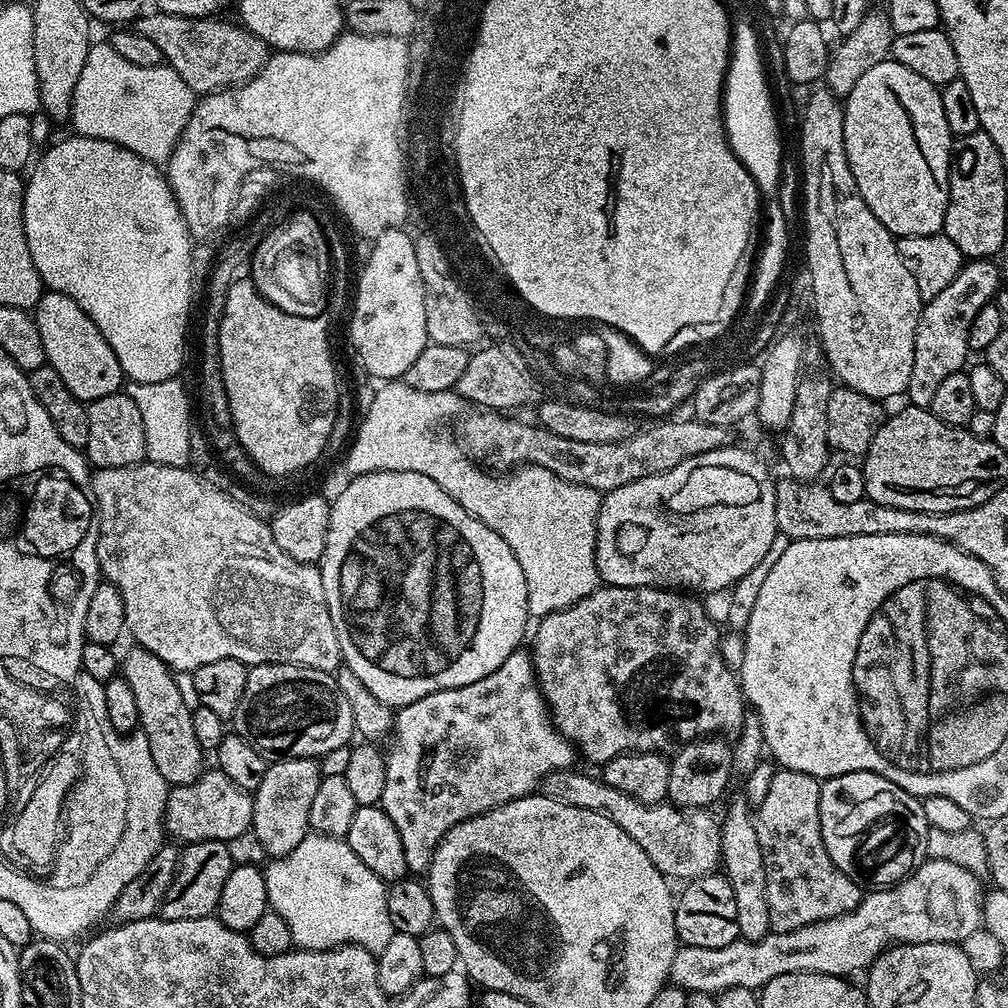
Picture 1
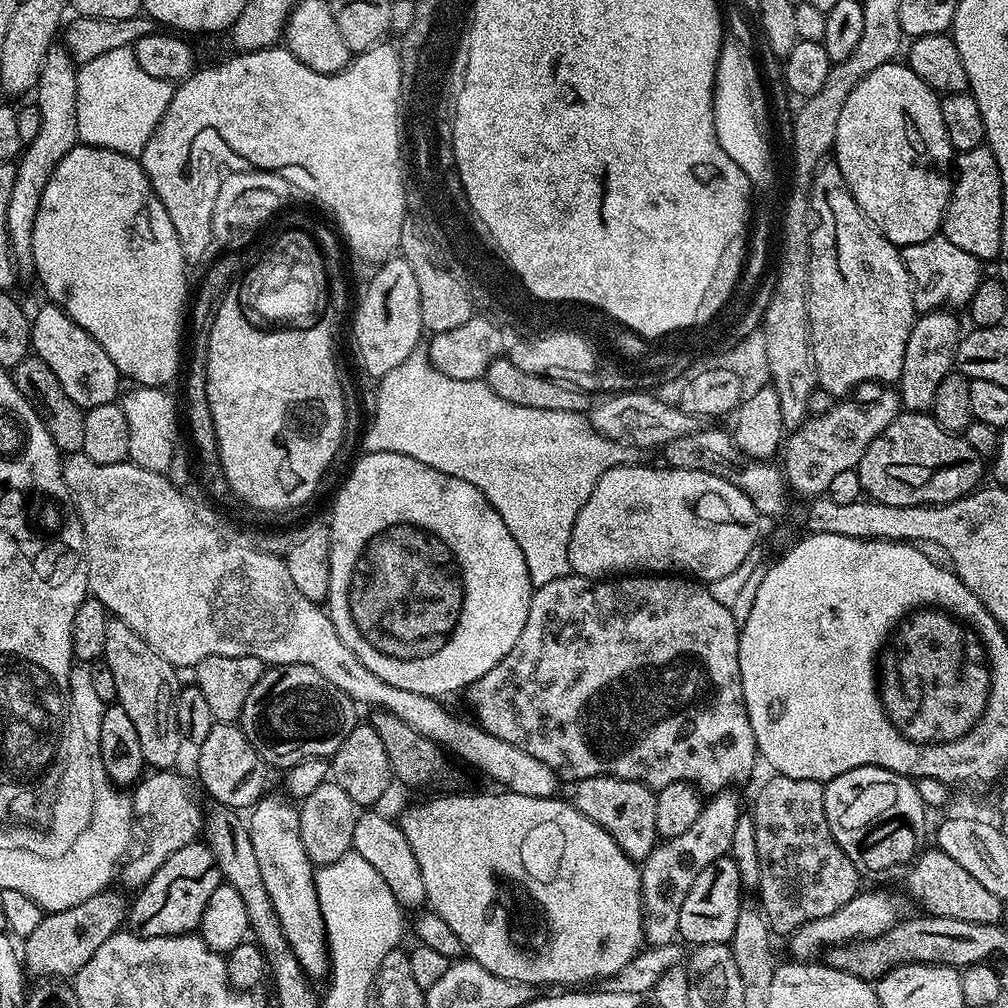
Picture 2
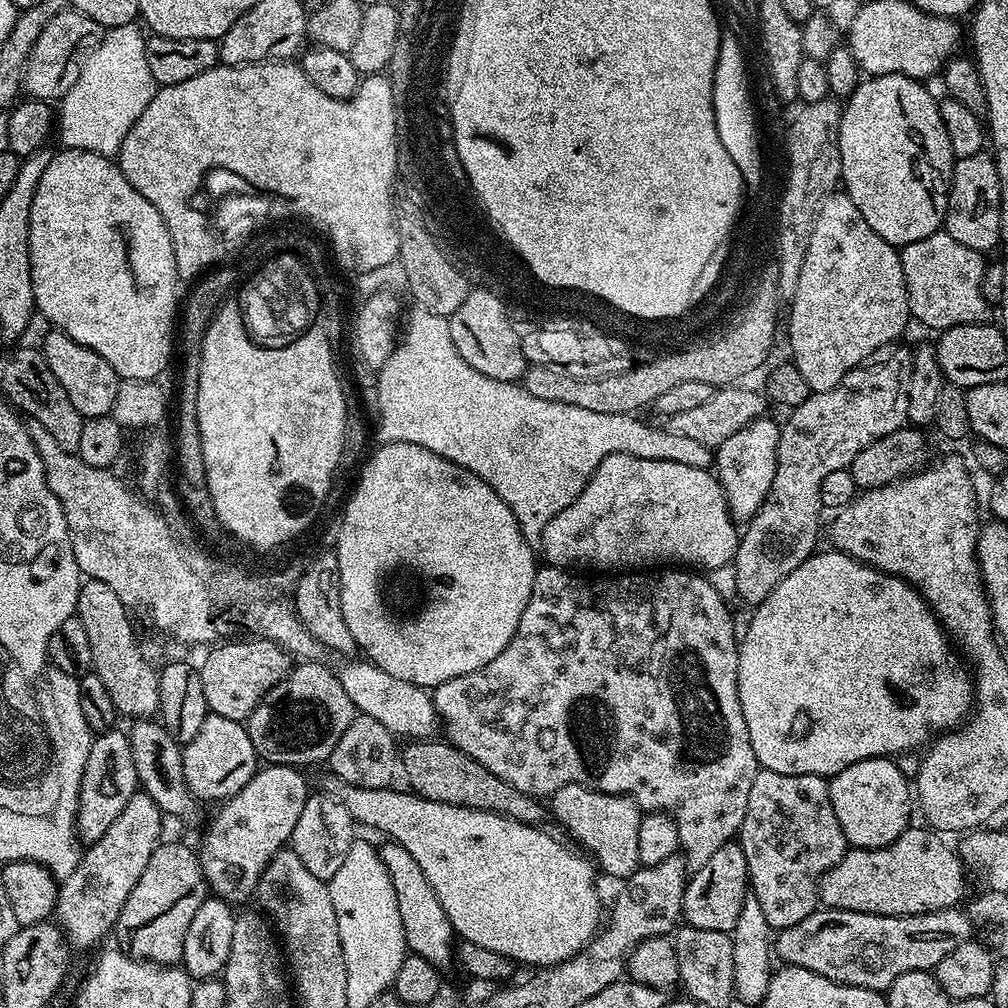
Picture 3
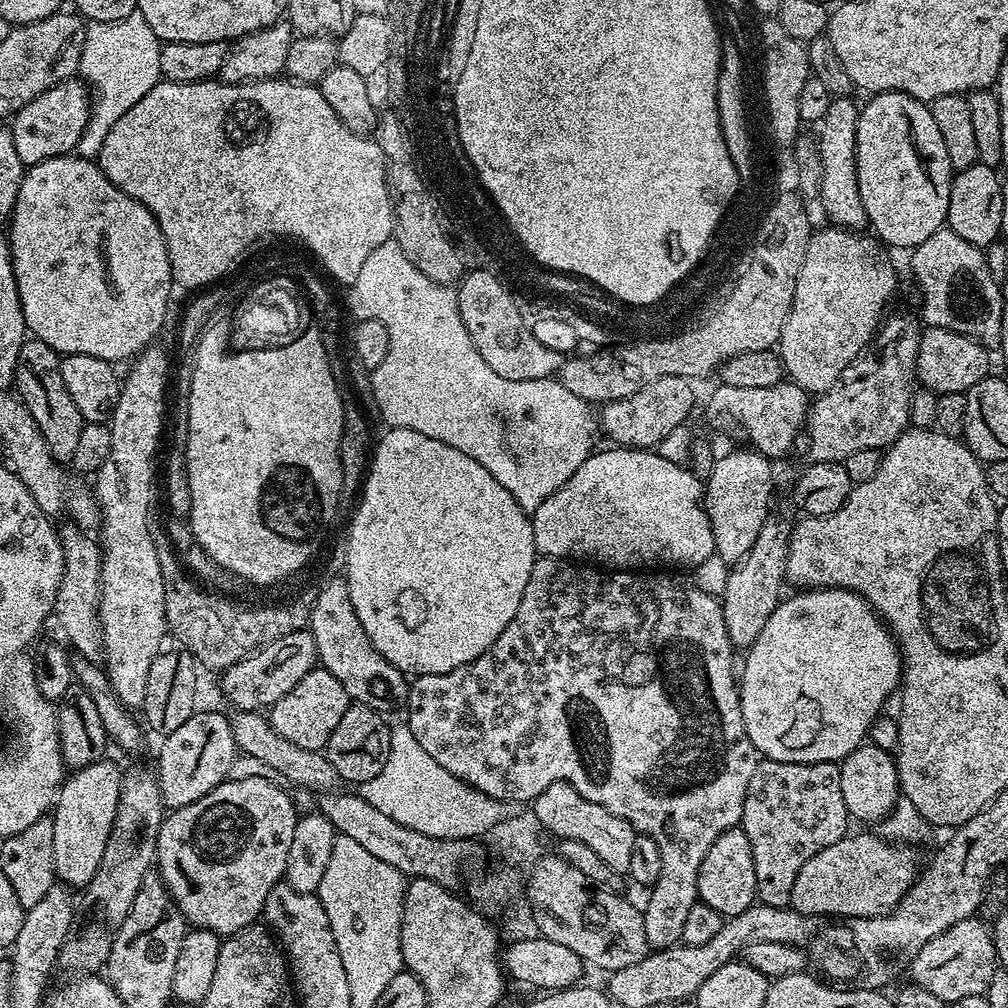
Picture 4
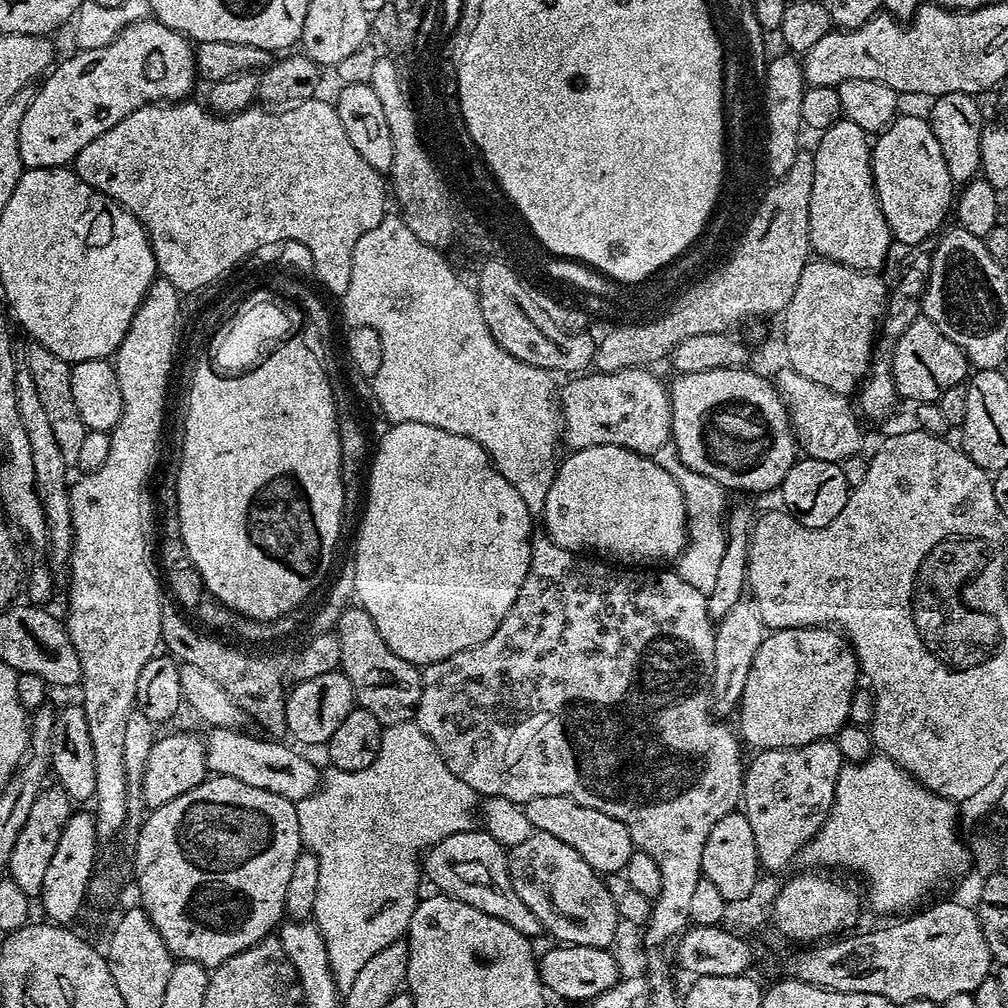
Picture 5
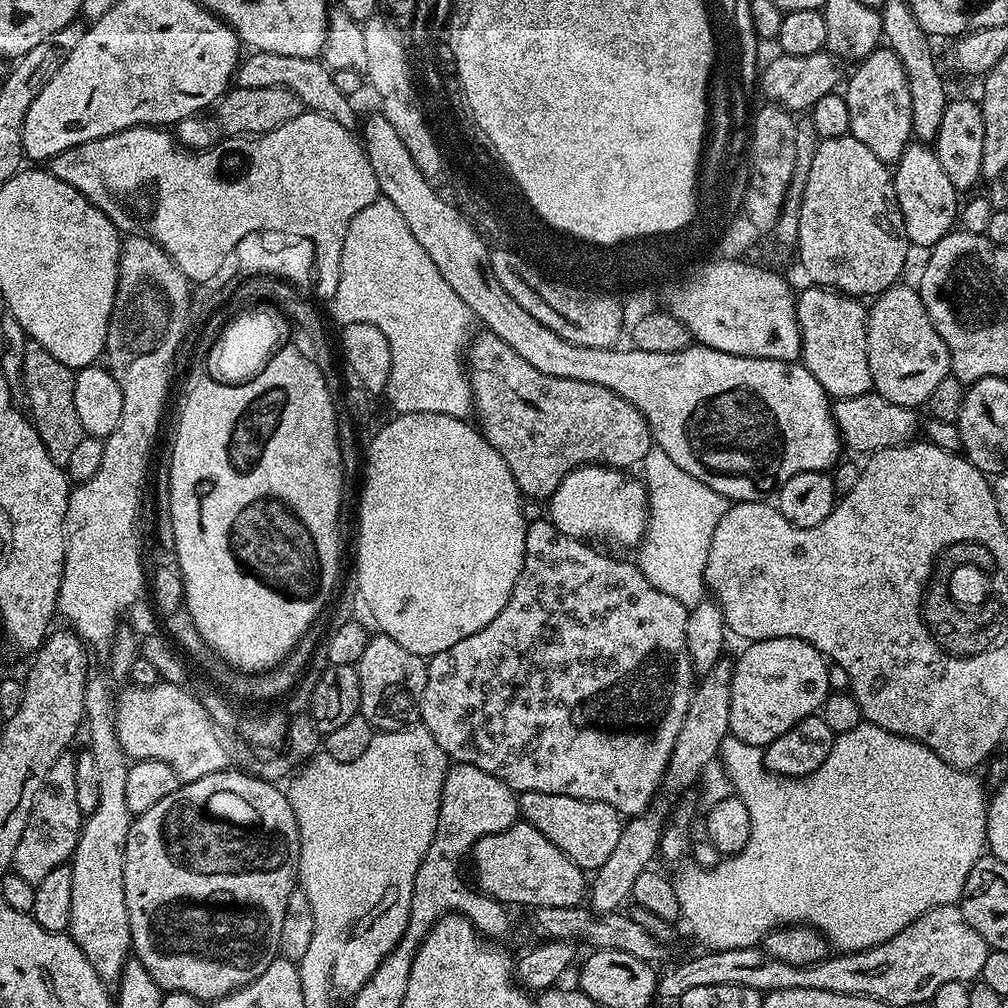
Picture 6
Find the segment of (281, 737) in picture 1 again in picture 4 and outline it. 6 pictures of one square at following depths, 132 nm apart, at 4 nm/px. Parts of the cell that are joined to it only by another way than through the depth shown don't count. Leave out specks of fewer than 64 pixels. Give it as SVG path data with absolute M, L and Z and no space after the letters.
M317 666L312 669L310 674L306 674L306 678L302 678L302 682L298 682L298 686L294 686L294 690L290 690L290 694L278 698L278 702L271 705L270 719L274 730L278 730L278 734L282 734L282 738L286 738L286 742L294 742L294 746L302 746L302 750L319 752L327 749L330 734L334 734L338 721L342 719L342 714L346 714L349 703L342 682L338 682L338 678L334 678L334 674L330 674L325 668Z

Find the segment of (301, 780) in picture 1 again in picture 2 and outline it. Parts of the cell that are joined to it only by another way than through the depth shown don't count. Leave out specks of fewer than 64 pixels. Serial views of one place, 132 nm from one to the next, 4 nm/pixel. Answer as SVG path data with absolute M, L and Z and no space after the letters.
M287 795L284 796L261 796L251 809L248 831L252 833L262 883L270 894L270 902L274 902L278 922L282 922L282 934L286 934L286 942L290 942L290 950L294 950L298 966L302 966L309 978L327 977L330 972L328 935L316 893L316 873L302 846L300 809Z

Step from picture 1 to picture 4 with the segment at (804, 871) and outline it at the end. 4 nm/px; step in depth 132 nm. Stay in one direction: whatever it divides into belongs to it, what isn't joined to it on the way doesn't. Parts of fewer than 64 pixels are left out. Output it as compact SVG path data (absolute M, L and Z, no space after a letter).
M761 759L754 770L754 778L750 778L750 786L746 786L746 802L742 806L742 818L739 827L743 828L746 838L750 838L750 850L754 854L754 878L756 879L756 899L759 903L775 908L787 908L792 903L794 878L798 878L798 870L818 854L818 850L826 850L826 846L834 846L849 831L850 817L846 810L846 802L842 802L842 782L840 781L840 765L836 762L778 762L777 760Z

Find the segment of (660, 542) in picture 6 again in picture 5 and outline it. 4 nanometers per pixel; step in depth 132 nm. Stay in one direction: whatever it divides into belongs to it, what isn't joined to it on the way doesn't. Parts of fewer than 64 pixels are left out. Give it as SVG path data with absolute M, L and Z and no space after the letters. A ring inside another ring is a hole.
M665 446L657 450L655 462L674 478L678 490L684 499L684 515L688 525L688 542L684 545L678 561L678 571L681 578L690 582L694 590L707 594L714 590L714 582L718 575L718 565L722 562L724 553L724 537L726 523L726 509L729 507L729 493L714 478L706 478L706 474L698 474L698 470L690 470L680 461L675 447ZM728 504L728 505L727 505ZM725 507L725 508L724 508Z

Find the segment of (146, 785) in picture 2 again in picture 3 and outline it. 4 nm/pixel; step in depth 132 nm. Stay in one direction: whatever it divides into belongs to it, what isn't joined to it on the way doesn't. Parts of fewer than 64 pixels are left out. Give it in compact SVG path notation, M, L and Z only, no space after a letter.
M137 790L130 802L126 802L122 814L114 818L110 830L83 849L74 874L63 877L54 920L73 949L90 948L115 929L122 906L126 906L126 898L130 898L130 890L134 890L134 882L142 878L150 854L154 854L157 844L161 843L160 819L162 813L154 798Z

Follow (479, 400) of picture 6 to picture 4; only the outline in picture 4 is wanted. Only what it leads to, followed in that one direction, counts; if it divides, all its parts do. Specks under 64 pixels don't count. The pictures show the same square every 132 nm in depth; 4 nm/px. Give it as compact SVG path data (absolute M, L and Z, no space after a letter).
M667 376L650 382L642 390L621 400L603 405L598 412L598 428L609 436L611 443L626 448L655 449L670 434L670 430L681 427L692 412L696 396L692 393L689 377Z

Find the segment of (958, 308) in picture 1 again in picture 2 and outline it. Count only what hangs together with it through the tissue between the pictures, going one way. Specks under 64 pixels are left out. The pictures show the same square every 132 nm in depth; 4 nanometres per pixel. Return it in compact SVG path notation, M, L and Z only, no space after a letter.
M937 310L917 315L912 323L910 338L906 338L906 358L902 358L902 374L898 381L903 411L931 413L934 393L942 378L954 371L956 347L960 344L958 333L961 331L956 316L957 313L952 310Z

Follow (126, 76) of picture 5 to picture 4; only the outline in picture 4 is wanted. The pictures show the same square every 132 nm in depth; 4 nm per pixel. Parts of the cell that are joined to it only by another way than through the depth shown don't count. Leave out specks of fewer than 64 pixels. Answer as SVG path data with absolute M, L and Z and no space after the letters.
M76 78L63 80L50 90L38 94L34 102L22 106L22 110L10 120L18 158L22 158L25 166L31 166L46 158L69 155L75 149L78 138L82 138L82 130L86 128L89 111L89 89Z

